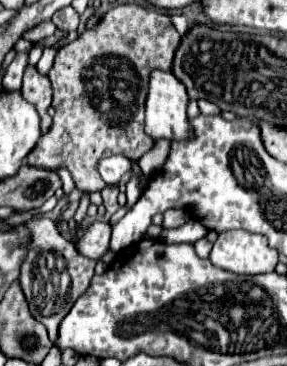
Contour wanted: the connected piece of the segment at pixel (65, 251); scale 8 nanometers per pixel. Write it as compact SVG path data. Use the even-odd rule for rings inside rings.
M38 218L38 220L26 222L26 226L32 232L32 246L22 264L20 288L24 290L32 316L48 328L48 336L54 342L58 336L58 324L70 312L78 296L86 292L94 276L94 260L78 254L74 244L60 236L52 220Z

